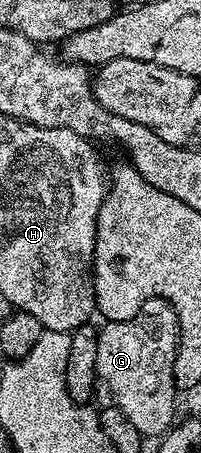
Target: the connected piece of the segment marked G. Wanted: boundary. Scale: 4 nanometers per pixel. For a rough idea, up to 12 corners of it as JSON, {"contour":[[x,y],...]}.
{"contour":[[165,299],[97,333],[98,380],[143,437],[178,418]]}

